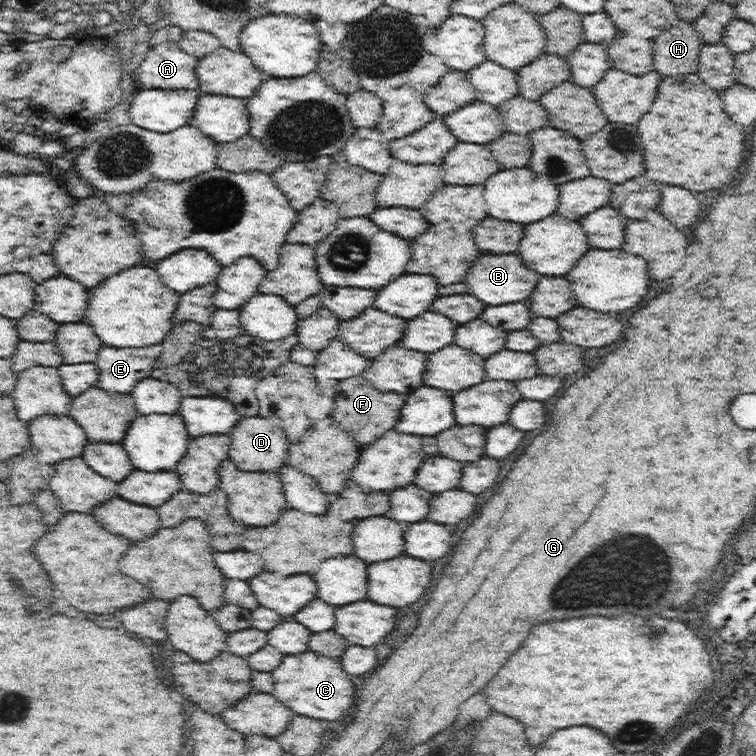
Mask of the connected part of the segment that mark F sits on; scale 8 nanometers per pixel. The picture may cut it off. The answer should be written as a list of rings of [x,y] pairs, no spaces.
[[[362,375],[343,380],[339,384],[338,396],[335,400],[333,415],[336,420],[350,430],[352,436],[364,446],[380,440],[386,432],[395,430],[402,416],[404,400],[408,394],[380,392],[367,378]]]

